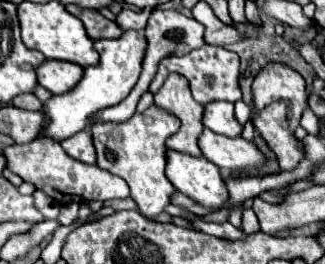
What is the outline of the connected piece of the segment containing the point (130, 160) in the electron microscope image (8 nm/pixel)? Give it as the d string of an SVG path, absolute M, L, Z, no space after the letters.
M150 106L144 114L134 114L122 124L94 124L90 128L94 136L94 148L98 154L96 164L110 174L116 174L126 180L130 186L130 196L138 204L138 210L146 218L156 218L172 204L172 192L176 188L166 176L166 140L174 136L180 128L180 120L158 106Z

